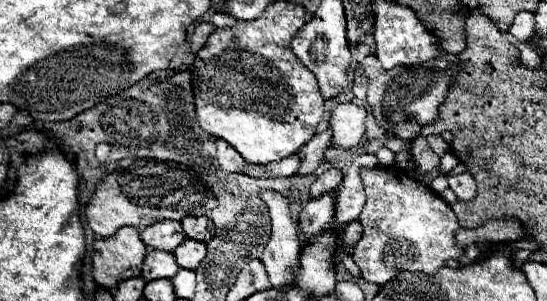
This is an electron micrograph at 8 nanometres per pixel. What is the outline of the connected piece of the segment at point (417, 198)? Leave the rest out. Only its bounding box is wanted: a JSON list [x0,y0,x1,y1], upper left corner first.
[353,167,463,285]

